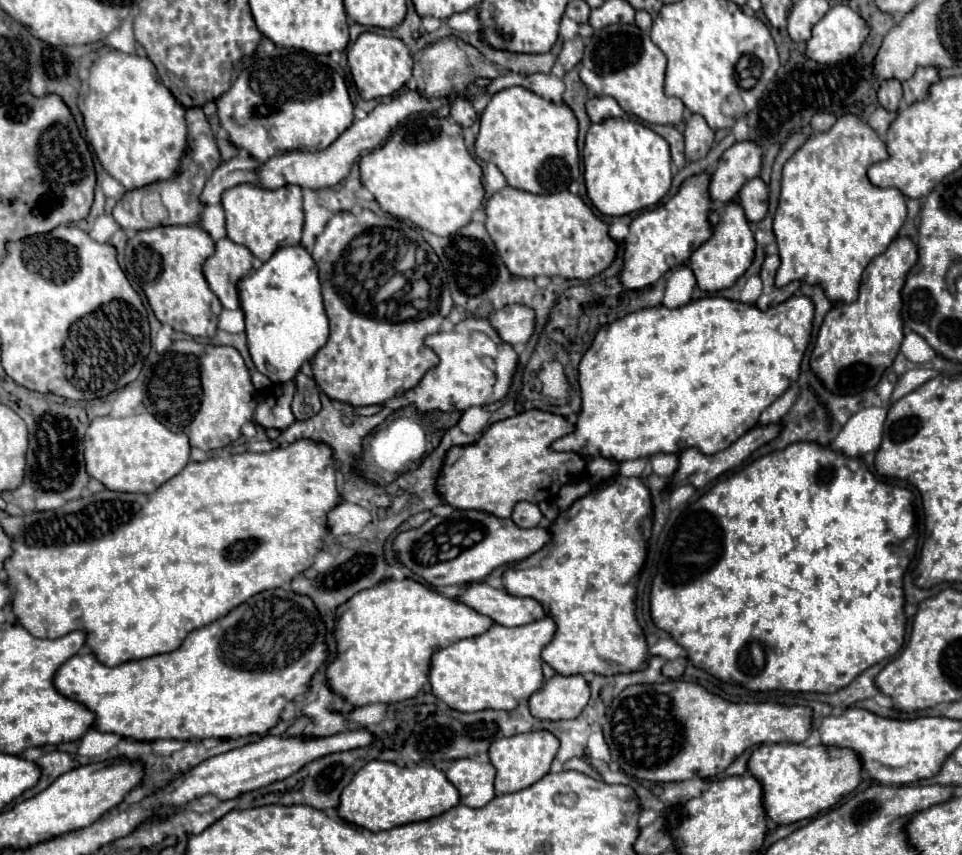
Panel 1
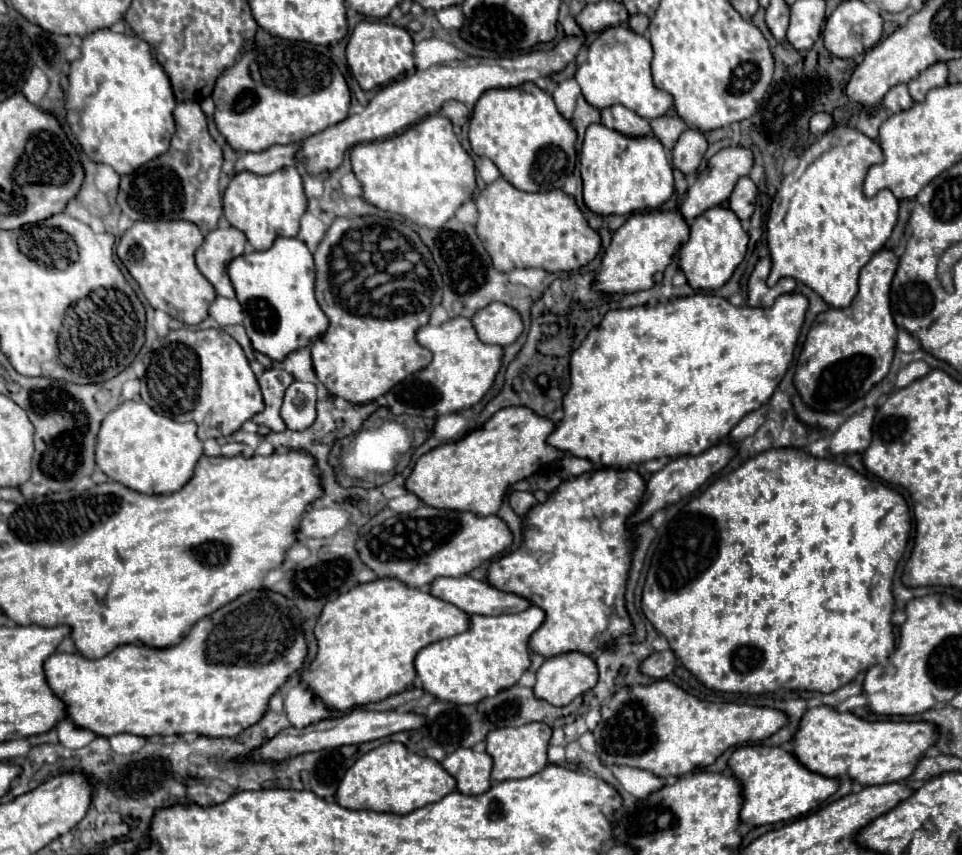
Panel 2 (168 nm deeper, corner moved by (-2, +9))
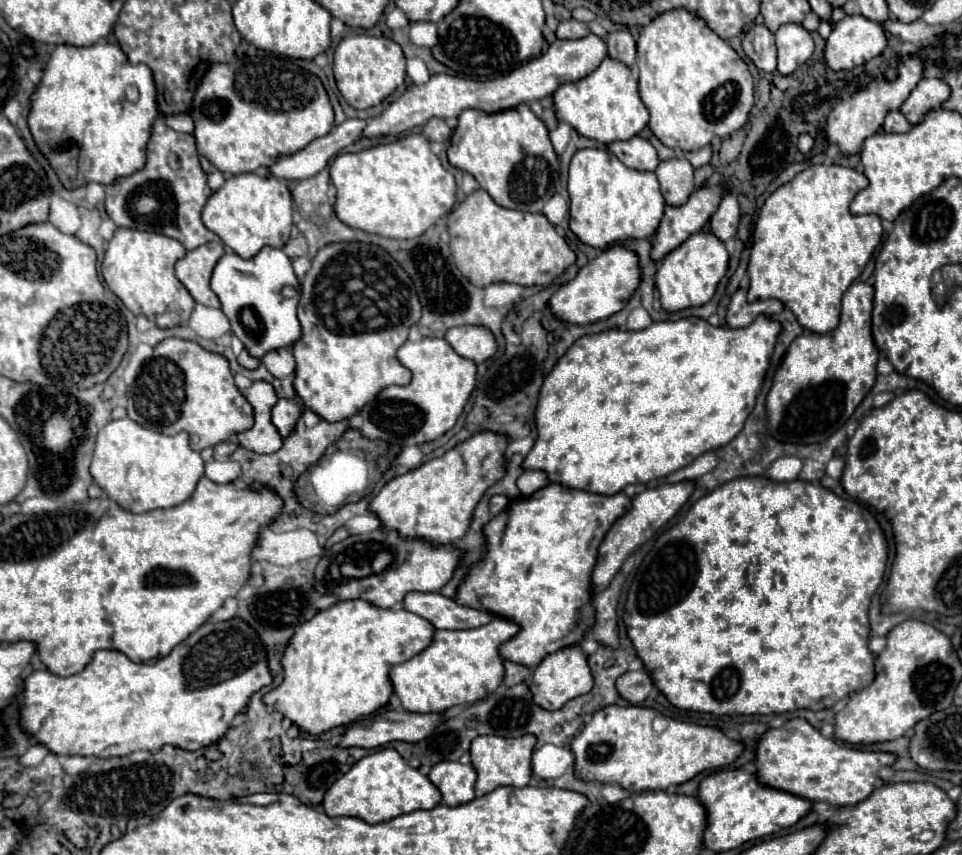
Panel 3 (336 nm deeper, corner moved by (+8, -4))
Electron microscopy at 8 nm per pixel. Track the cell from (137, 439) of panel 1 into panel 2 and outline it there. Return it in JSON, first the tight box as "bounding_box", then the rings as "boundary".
{"bounding_box":[96,400,204,494],"boundary":[[[126,400],[120,408],[112,410],[98,432],[96,442],[96,464],[98,468],[110,476],[114,482],[140,492],[140,494],[174,494],[178,492],[194,474],[194,466],[204,454],[202,440],[196,436],[196,424],[194,422],[176,422],[172,418],[156,414],[148,404]]]}

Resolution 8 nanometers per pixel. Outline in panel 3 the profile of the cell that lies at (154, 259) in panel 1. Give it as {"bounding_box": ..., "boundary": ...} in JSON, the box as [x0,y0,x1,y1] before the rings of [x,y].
{"bounding_box":[102,229,196,329],"boundary":[[[118,229],[108,243],[102,263],[104,281],[134,315],[144,315],[160,329],[186,325],[196,301],[192,301],[192,297],[188,297],[188,289],[176,281],[174,265],[184,257],[184,253],[184,245],[172,237],[136,229]]]}

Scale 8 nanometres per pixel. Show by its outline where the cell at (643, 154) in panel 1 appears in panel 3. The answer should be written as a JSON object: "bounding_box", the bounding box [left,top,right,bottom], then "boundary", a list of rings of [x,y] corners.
{"bounding_box":[570,149,666,247],"boundary":[[[578,149],[570,161],[570,229],[582,243],[608,247],[614,241],[642,239],[656,233],[666,201],[652,171],[628,169],[620,159],[604,149]]]}

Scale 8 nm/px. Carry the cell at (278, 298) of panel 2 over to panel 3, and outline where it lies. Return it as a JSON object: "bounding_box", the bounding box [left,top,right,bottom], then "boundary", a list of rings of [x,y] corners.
{"bounding_box":[212,247,300,359],"boundary":[[[264,247],[252,259],[242,259],[228,251],[214,267],[212,291],[222,303],[222,311],[232,325],[232,333],[256,359],[262,359],[270,351],[292,347],[300,339],[300,321],[296,315],[298,297],[284,297],[282,287],[286,285],[298,289],[300,281],[294,275],[290,257],[282,249]]]}

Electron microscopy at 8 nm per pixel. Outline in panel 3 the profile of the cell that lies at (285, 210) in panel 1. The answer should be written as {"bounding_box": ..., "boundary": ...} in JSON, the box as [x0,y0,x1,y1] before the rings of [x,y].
{"bounding_box":[204,173,292,259],"boundary":[[[268,173],[230,175],[226,183],[212,193],[204,211],[204,225],[216,233],[226,247],[244,259],[252,259],[262,247],[284,247],[292,229],[292,195],[284,179]]]}

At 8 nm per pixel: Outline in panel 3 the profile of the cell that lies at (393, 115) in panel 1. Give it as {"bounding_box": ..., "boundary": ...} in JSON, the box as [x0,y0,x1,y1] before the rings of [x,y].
{"bounding_box":[362,35,608,139],"boundary":[[[588,35],[584,39],[572,39],[572,41],[554,41],[546,53],[542,53],[536,59],[530,59],[526,65],[520,65],[512,73],[488,81],[476,81],[468,77],[458,77],[458,75],[432,75],[428,83],[424,85],[410,85],[396,101],[388,103],[388,107],[370,119],[362,131],[362,137],[366,139],[376,139],[376,137],[396,137],[404,131],[410,131],[412,127],[426,125],[428,119],[440,117],[440,119],[450,119],[458,117],[464,109],[480,109],[486,113],[494,111],[504,111],[512,109],[520,103],[530,103],[538,101],[546,95],[552,95],[562,83],[578,81],[586,77],[590,71],[594,71],[600,61],[608,55],[606,51],[606,41]]]}

